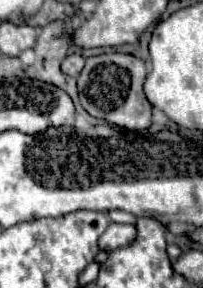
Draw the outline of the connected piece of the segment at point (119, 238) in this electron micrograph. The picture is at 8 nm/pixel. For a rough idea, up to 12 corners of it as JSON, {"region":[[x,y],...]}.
{"region":[[110,222],[100,250],[112,252],[136,240],[134,224]]}

